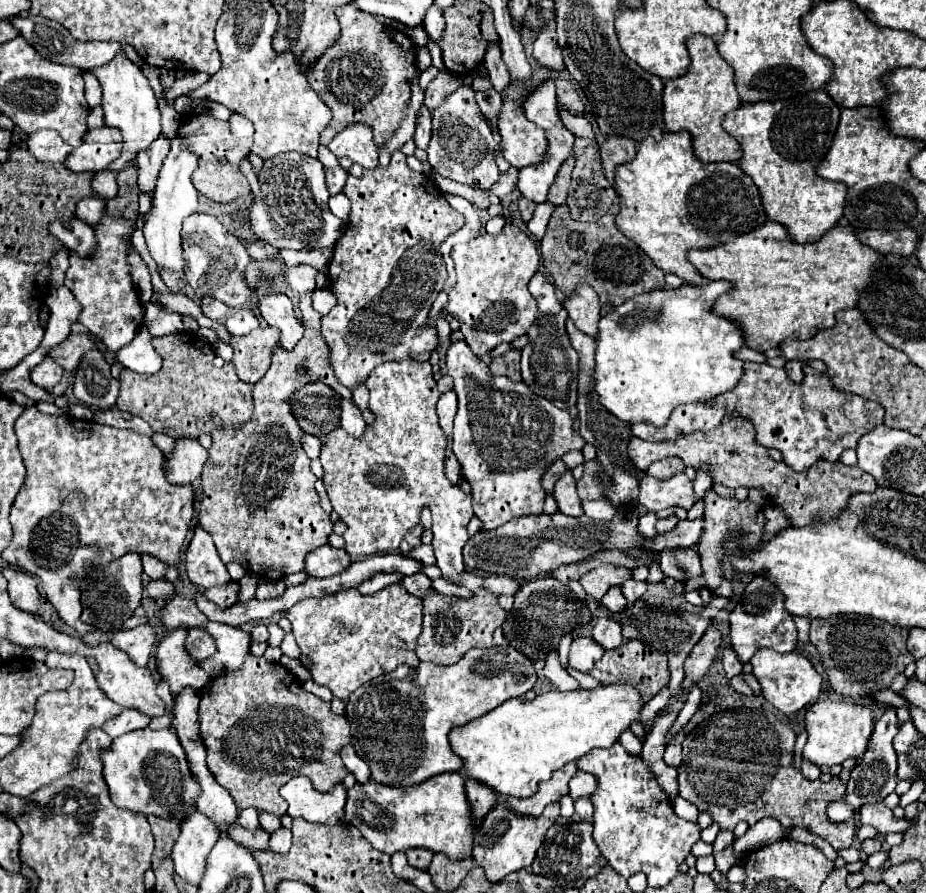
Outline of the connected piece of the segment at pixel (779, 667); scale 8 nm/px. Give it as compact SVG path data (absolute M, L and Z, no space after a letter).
M769 649L759 655L759 663L751 663L751 665L753 665L753 675L761 683L763 697L785 715L791 715L791 713L803 709L805 705L815 703L821 693L821 683L823 683L821 675L815 671L811 661L797 651L775 653Z

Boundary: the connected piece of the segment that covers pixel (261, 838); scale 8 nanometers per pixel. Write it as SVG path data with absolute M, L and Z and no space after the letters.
M239 829L239 839L245 847L249 847L251 851L257 851L257 849L267 849L269 847L269 833L263 831L263 829L257 829L257 831L243 831Z

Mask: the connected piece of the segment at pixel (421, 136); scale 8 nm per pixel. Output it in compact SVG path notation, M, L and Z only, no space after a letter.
M423 107L423 117L415 129L415 145L419 149L425 149L429 145L429 139L431 139L431 115L425 115L425 107Z

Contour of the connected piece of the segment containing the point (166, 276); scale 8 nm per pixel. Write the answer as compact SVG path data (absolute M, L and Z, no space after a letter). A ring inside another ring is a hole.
M175 139L171 145L171 151L165 157L165 163L159 171L159 179L157 179L157 187L155 187L155 195L153 195L153 207L145 219L145 229L143 229L149 253L161 269L161 279L175 293L179 291L177 279L181 277L183 267L185 267L183 255L181 255L183 249L181 249L179 219L185 219L185 217L197 213L197 207L199 207L199 191L191 183L191 175L195 169L197 169L197 155L193 155L193 151L189 151L189 143Z

